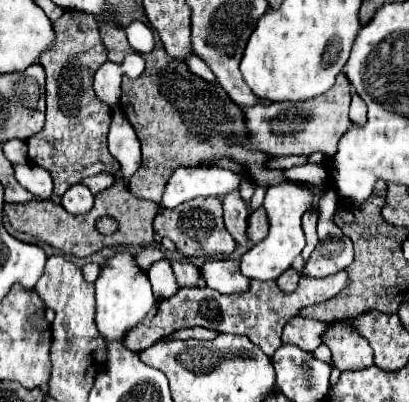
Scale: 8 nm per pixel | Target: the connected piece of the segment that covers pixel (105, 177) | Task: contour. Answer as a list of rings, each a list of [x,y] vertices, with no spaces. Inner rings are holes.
[[[96,174],[96,176],[88,176],[88,178],[84,178],[80,184],[88,186],[92,194],[98,194],[98,192],[110,188],[114,182],[116,182],[116,178],[114,178],[112,174]]]

